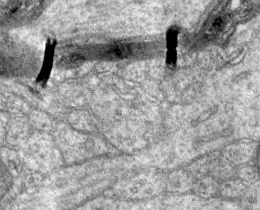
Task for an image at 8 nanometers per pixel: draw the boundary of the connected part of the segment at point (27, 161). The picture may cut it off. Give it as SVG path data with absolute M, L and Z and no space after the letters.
M32 130L17 148L18 155L28 171L44 176L64 166L64 159L50 132Z

